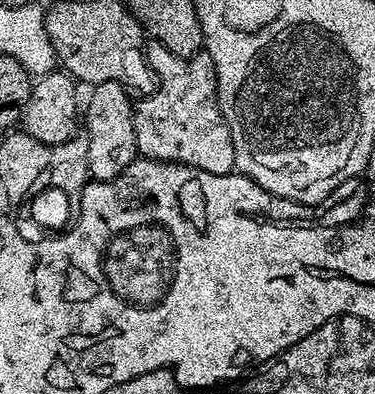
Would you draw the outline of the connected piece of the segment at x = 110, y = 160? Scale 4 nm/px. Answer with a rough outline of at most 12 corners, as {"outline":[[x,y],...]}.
{"outline":[[124,82],[96,84],[83,111],[94,180],[138,158]]}

